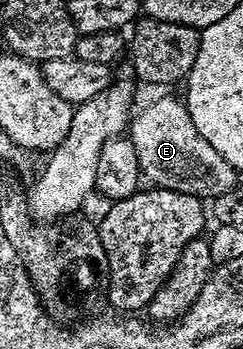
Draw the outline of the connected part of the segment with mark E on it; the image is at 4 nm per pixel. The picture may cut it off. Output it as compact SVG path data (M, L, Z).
M161 98L150 106L138 109L132 115L127 127L128 133L133 133L133 150L137 153L136 165L142 171L149 173L150 183L167 190L180 190L183 194L205 196L213 186L213 170L223 166L223 159L212 144L207 141L193 124L193 117L189 115L188 105L177 98Z

